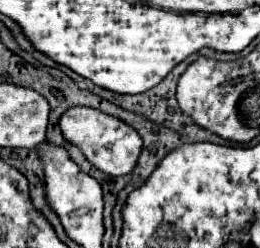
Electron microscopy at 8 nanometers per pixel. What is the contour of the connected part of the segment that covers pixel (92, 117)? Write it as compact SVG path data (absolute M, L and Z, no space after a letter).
M69 107L59 119L59 127L61 127L63 137L71 145L79 147L81 153L87 157L87 161L107 175L113 175L113 177L127 175L137 165L143 141L133 127L129 127L117 117L111 117L91 107Z

